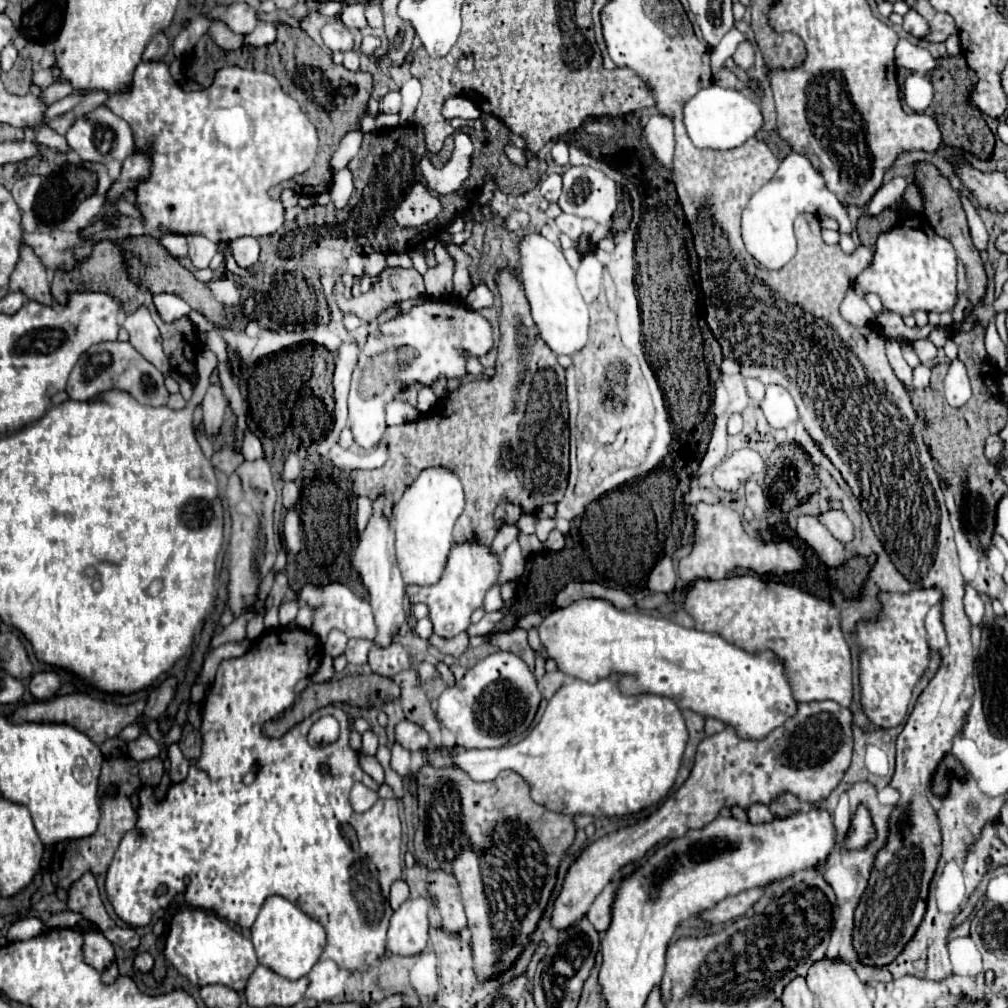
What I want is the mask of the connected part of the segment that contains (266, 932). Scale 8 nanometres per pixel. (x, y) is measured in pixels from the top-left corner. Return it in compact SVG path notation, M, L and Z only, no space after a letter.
M269 896L251 928L251 940L263 966L279 972L279 976L297 980L299 976L307 976L313 964L319 960L327 942L327 932L319 920L301 912L293 902L285 900L283 896Z

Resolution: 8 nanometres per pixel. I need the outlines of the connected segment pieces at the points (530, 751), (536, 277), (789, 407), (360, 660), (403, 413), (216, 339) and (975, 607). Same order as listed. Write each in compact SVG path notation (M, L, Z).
M615 672L595 684L573 680L571 684L561 686L549 700L539 726L535 726L533 732L519 744L509 744L495 750L465 750L461 746L441 746L429 752L427 758L437 768L441 768L443 764L455 764L477 782L495 780L501 770L513 770L529 782L531 798L553 812L583 812L591 816L623 816L627 812L639 812L667 796L669 788L675 782L689 732L679 706L671 698L655 694L625 696L619 690L619 680L621 676Z
M529 232L517 240L519 248L519 278L525 288L525 296L531 306L531 316L539 328L541 338L549 344L555 354L575 354L587 342L589 312L587 304L575 282L575 272L567 264L563 250L549 242L539 232Z
M769 384L765 390L765 398L761 402L761 410L767 418L767 422L773 428L785 428L797 420L797 408L787 392L787 388L779 384Z
M351 638L347 642L347 648L345 648L345 656L349 662L353 664L365 664L367 662L367 652L371 648L371 642L367 640L359 640L359 638Z
M393 400L387 404L387 424L389 426L411 422L411 420L415 420L415 414L417 414L417 408L413 408L401 400Z
M207 332L207 336L209 336L209 338L207 338L207 348L211 348L211 350L219 356L219 361L228 365L228 370L234 377L232 362L227 351L227 344L225 344L225 340L223 340L217 332Z
M965 584L965 614L973 626L979 626L983 620L983 600L979 592L969 584Z

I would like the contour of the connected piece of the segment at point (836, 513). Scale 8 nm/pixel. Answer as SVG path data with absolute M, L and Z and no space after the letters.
M827 510L827 512L821 512L817 516L817 520L833 534L833 538L837 538L843 546L847 546L849 542L853 542L855 538L855 528L853 528L853 522L851 518L847 516L847 512L843 510Z

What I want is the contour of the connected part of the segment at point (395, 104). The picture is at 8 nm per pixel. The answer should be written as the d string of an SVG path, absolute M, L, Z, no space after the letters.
M391 90L379 100L379 110L381 112L391 114L391 112L399 112L399 108L401 108L401 92L399 90Z

